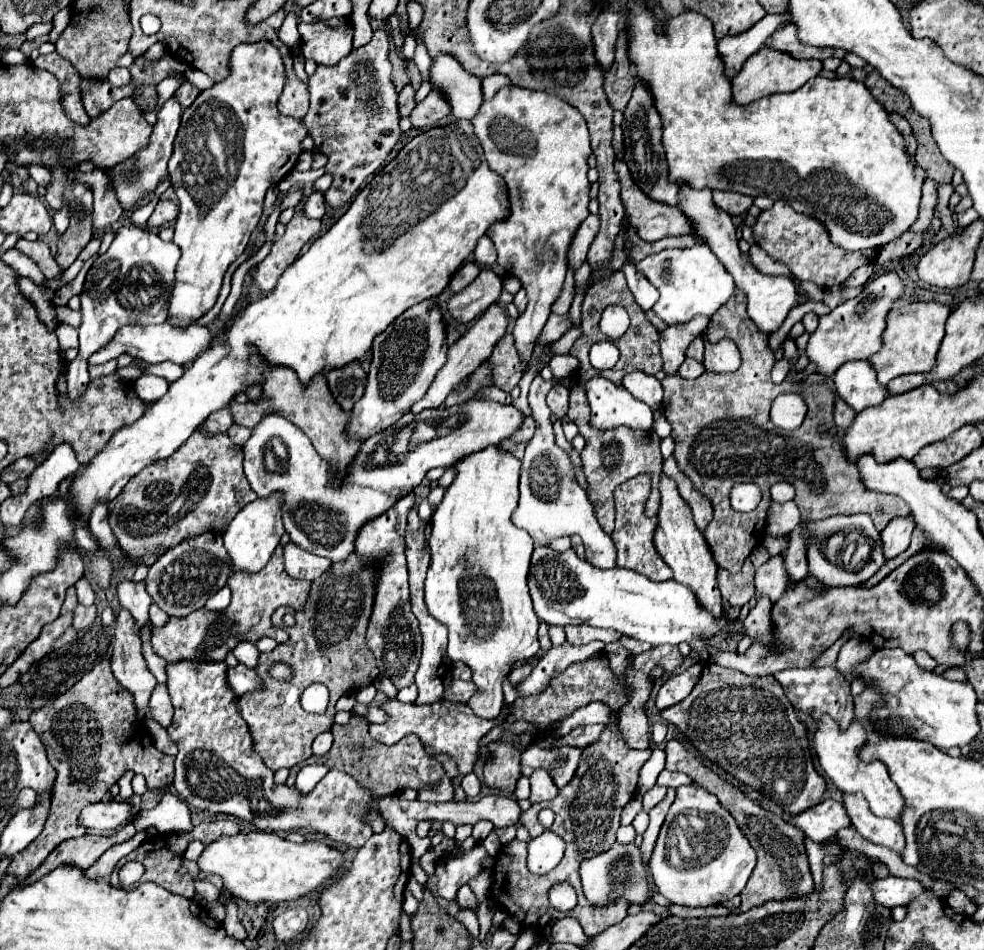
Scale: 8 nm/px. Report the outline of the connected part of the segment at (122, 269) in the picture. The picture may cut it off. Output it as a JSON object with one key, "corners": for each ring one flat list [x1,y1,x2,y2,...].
{"corners":[[125,225,115,233,115,239,105,255,99,255,87,271,81,311,83,323,79,327,79,355,68,363,68,398,77,402,87,388,90,377,87,357,105,347,113,335,125,325,159,325,169,317,169,299,175,285,175,267,181,249,175,243,161,241,159,235,143,231,135,225]]}

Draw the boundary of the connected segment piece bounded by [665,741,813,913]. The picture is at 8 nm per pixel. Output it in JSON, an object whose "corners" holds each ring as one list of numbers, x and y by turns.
{"corners":[[677,741,665,743,667,753,667,769,669,771,681,771,689,775,697,785,701,785,705,791,717,795,719,803,733,815,737,825,741,827,743,835,749,839,751,847,757,851,757,867,753,869,749,883,741,891,741,905,735,909,737,913,745,913,753,907,761,907,767,901,787,901,787,899,805,899,813,893,813,879,807,863,807,853,803,847,803,833,791,825,789,821,765,811,755,801,747,799,739,789,735,789,731,783,715,775,707,765,703,765,695,755,687,753]]}

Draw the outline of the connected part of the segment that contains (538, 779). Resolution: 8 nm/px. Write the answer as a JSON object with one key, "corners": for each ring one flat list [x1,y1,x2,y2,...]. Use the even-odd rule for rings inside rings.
{"corners":[[543,767,535,769,533,775,529,777,529,781,531,781,531,797,529,797,531,803,541,803,541,801,555,799,555,795,559,793,559,789,555,787,549,771,543,769]]}

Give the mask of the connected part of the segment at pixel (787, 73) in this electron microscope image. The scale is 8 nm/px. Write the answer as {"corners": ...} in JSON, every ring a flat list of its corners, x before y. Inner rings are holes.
{"corners":[[761,47,757,53,753,53,747,63,743,65,743,69,739,71,737,77,733,77,733,99,735,103,751,103,759,97,771,95,771,93,791,93,797,91,799,87,803,87,809,79,817,77,821,71,821,61,817,59,795,59,785,51,779,49,771,49,771,47]]}

